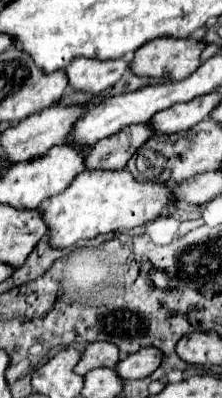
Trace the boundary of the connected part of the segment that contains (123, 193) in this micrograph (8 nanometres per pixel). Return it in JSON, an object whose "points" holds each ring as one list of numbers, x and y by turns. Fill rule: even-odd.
{"points":[[126,169,120,171,84,171,70,187,48,199,42,219,48,227,48,239,54,249,70,247,78,241,94,239,100,233,142,227,164,211,170,203,170,185,138,183]]}

